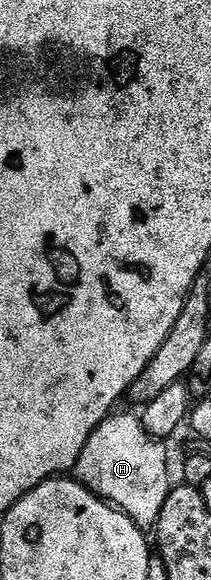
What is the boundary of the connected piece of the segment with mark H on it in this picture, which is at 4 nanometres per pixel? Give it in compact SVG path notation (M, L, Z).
M119 413L108 415L94 430L71 474L77 482L129 515L140 530L149 532L154 529L161 508L173 489L166 445L144 430L138 415Z

